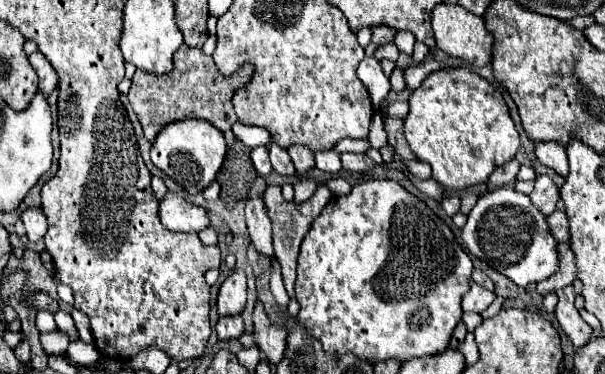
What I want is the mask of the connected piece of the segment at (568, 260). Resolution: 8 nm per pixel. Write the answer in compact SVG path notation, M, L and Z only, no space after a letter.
M559 243L559 259L561 259L559 271L555 275L551 275L549 279L537 283L537 293L541 297L545 297L551 291L557 291L557 289L561 289L565 285L571 285L577 279L577 267L575 267L573 251L569 249L567 243Z

